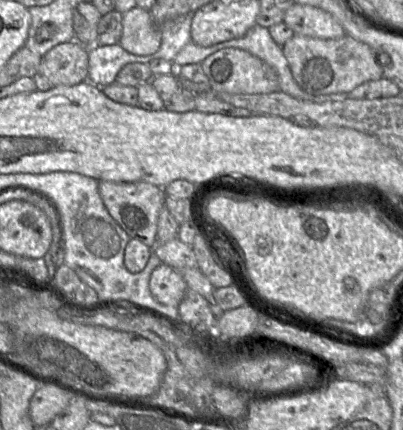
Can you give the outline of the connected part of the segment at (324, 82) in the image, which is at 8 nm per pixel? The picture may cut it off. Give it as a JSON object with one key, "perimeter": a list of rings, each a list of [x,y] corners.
{"perimeter":[[[294,34],[281,48],[296,83],[314,96],[350,93],[364,82],[383,77],[383,67],[375,52],[367,44],[348,34],[339,39]]]}

